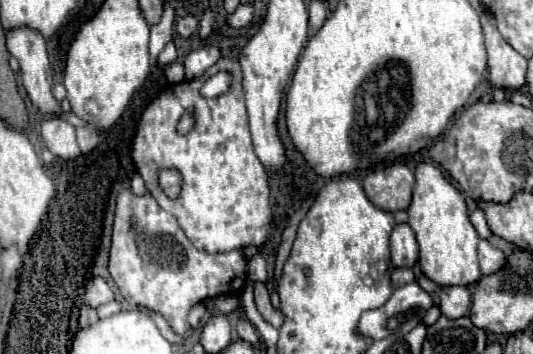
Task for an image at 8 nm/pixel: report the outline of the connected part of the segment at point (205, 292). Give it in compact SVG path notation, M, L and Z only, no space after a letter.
M122 189L116 201L108 271L120 295L130 305L146 307L164 315L172 329L184 335L190 329L188 311L192 305L220 295L244 293L248 281L248 259L244 251L216 255L198 251L186 239L176 217L160 209L154 197L138 197L130 189Z

